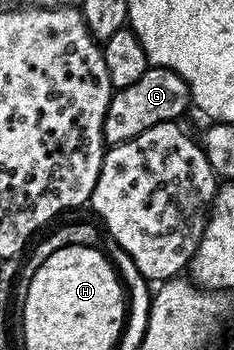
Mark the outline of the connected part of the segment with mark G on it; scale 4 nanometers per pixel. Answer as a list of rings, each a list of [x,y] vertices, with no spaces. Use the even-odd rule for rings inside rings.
[[[150,66],[143,76],[139,76],[139,80],[135,80],[135,84],[127,84],[127,88],[113,91],[113,99],[105,117],[105,137],[114,143],[125,142],[139,136],[139,132],[147,132],[147,128],[155,124],[180,119],[180,114],[190,109],[190,106],[189,89],[185,81],[166,66]]]

